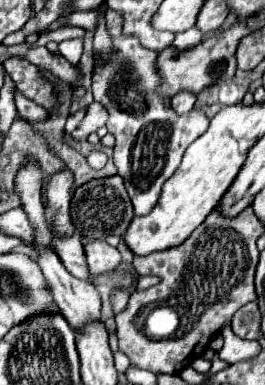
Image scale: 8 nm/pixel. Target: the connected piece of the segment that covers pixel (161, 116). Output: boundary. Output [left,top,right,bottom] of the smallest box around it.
[91,34,209,216]

